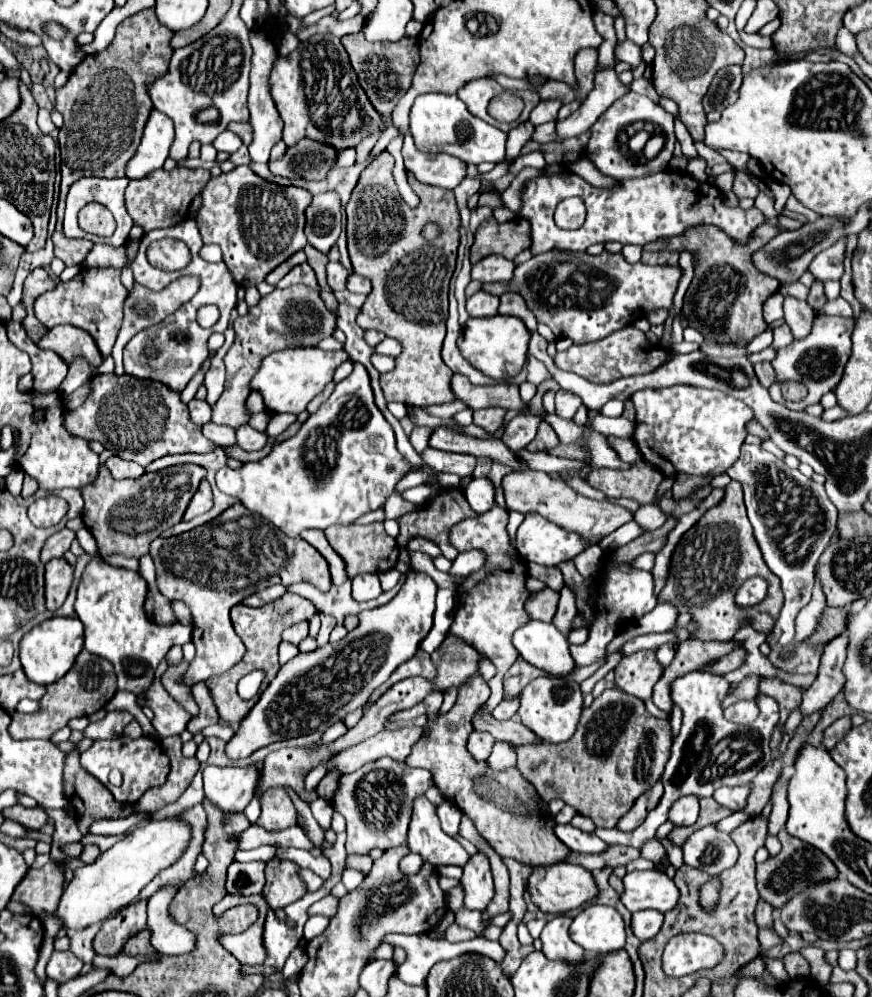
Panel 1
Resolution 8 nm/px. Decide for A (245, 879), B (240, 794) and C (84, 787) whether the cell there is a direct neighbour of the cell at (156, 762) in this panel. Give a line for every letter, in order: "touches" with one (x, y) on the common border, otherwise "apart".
A: apart
B: apart
C: touches (102, 783)

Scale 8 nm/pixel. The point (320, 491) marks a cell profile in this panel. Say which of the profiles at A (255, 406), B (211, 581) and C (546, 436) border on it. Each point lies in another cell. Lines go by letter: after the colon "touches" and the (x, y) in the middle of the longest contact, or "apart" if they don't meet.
A: apart
B: touches (266, 519)
C: apart

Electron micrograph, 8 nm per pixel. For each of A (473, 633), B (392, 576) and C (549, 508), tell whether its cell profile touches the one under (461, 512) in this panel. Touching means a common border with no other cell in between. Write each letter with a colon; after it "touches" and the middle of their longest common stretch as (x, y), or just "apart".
A: touches (449, 531)
B: apart
C: apart

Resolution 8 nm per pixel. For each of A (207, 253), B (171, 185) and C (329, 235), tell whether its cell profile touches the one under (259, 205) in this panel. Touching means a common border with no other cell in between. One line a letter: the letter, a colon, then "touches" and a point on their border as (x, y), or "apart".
A: touches (217, 246)
B: touches (205, 185)
C: touches (305, 220)

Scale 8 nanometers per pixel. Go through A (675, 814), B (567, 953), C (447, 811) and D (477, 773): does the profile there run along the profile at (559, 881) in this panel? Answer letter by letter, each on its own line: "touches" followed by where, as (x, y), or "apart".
A: apart
B: touches (561, 913)
C: apart
D: touches (547, 864)

